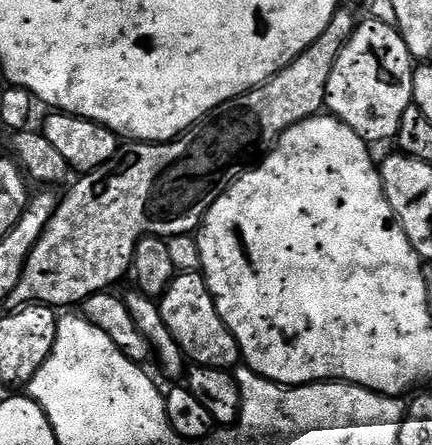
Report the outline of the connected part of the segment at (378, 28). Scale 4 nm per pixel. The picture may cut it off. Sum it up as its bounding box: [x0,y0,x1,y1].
[325,19,415,143]

